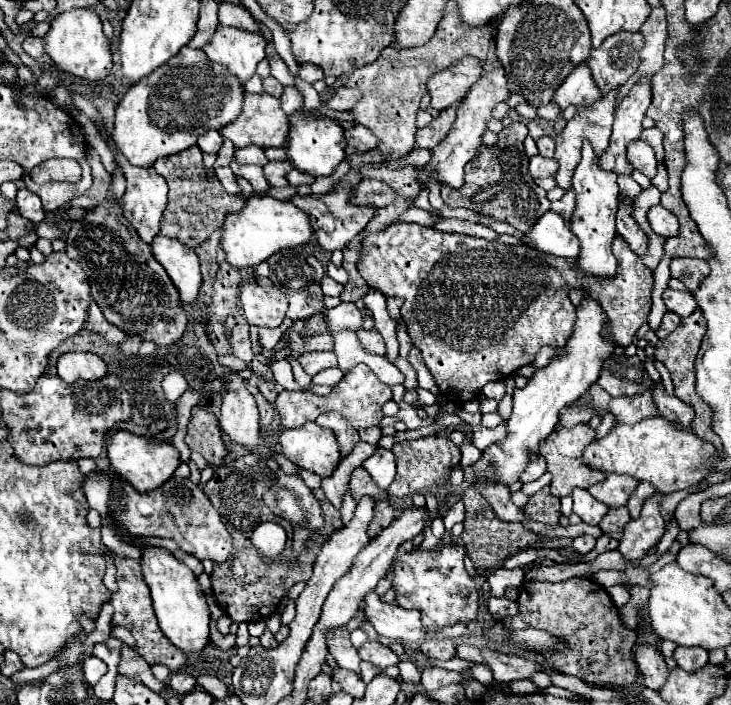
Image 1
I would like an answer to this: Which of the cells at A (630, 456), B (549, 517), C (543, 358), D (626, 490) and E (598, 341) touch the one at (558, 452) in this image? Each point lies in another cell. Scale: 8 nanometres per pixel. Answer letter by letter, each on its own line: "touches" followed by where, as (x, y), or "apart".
A: touches (586, 464)
B: touches (552, 494)
C: apart
D: touches (598, 482)
E: touches (542, 440)

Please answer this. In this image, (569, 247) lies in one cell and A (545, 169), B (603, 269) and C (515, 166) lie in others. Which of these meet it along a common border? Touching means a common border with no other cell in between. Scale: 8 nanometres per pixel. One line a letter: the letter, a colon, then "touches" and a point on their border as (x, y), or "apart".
A: apart
B: touches (577, 238)
C: touches (536, 222)

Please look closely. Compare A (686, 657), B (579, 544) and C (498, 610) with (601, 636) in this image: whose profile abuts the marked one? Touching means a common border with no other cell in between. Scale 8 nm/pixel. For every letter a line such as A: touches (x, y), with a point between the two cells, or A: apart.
A: apart
B: apart
C: touches (513, 616)

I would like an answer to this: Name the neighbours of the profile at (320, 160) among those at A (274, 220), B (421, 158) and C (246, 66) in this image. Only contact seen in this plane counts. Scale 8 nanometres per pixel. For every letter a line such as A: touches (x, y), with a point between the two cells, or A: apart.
A: apart
B: apart
C: apart

